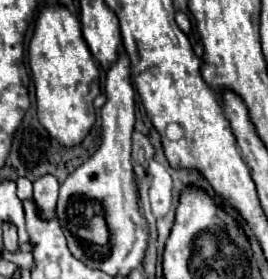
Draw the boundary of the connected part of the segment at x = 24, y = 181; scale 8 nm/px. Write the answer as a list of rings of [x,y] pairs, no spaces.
[[[17,178],[17,194],[21,200],[27,200],[33,194],[33,182],[29,178]]]

